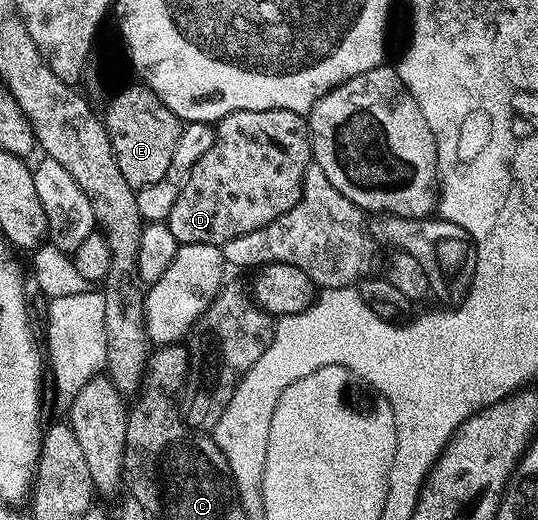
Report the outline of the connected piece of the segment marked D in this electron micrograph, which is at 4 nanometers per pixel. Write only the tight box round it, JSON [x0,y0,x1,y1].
[166,109,313,247]

